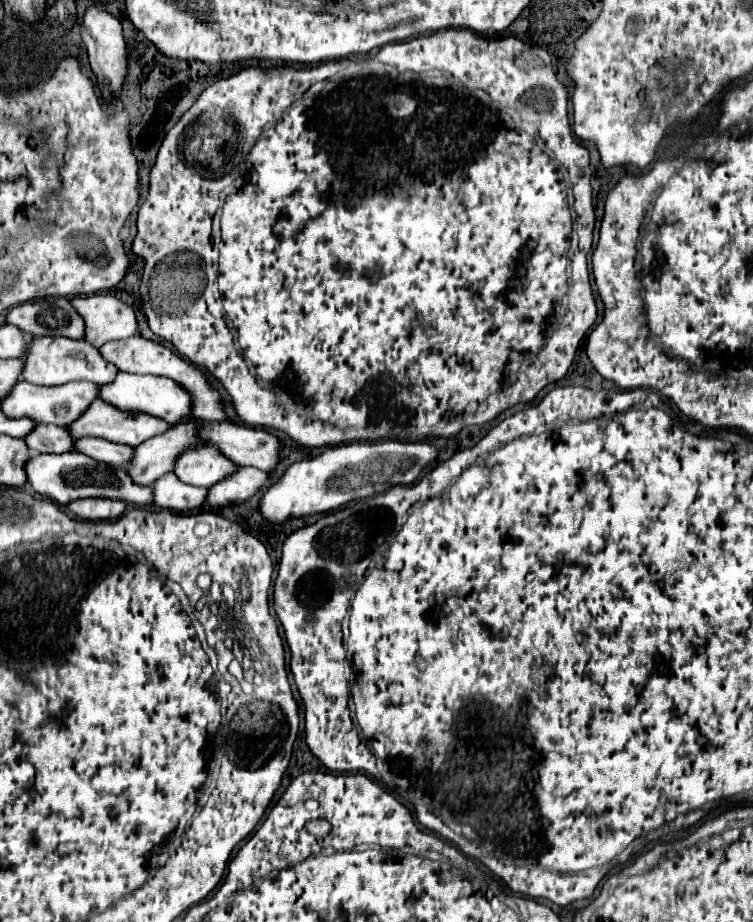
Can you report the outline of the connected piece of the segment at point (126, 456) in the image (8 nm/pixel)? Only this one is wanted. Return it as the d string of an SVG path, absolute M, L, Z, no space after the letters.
M79 438L75 442L75 448L99 462L107 462L111 466L123 466L127 468L133 460L133 446L127 444L115 444L109 440L99 438Z

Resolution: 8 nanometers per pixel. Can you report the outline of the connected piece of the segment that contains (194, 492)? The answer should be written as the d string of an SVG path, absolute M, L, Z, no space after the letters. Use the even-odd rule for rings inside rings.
M173 472L161 476L153 484L153 502L159 508L187 512L193 508L201 508L205 504L205 498L207 498L207 488L183 484Z

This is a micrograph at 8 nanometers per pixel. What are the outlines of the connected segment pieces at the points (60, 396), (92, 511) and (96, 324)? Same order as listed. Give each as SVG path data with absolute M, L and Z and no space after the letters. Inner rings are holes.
M21 380L21 384L17 384L11 390L11 394L3 400L3 412L7 416L11 416L11 418L31 418L31 420L35 420L39 424L69 426L97 398L99 398L97 384L79 382L79 384L63 384L63 386L55 386L55 388L43 388L43 386L35 386L35 384L29 384L29 382Z
M83 498L73 500L69 510L83 520L113 520L125 512L125 502L121 500L107 500L107 498Z
M93 294L85 298L73 298L75 310L87 320L85 340L101 348L109 340L121 340L137 334L135 310L125 302L109 294Z

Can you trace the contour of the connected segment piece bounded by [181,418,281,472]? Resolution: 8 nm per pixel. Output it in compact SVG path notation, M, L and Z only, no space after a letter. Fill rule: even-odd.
M197 418L181 420L181 422L197 422L201 436L207 442L219 446L221 452L229 460L233 460L237 466L253 466L253 468L259 468L263 472L273 472L279 464L281 440L275 434L267 432L267 430L251 428L251 426L239 426L239 424L231 424L231 422L205 422L205 420L197 420Z

